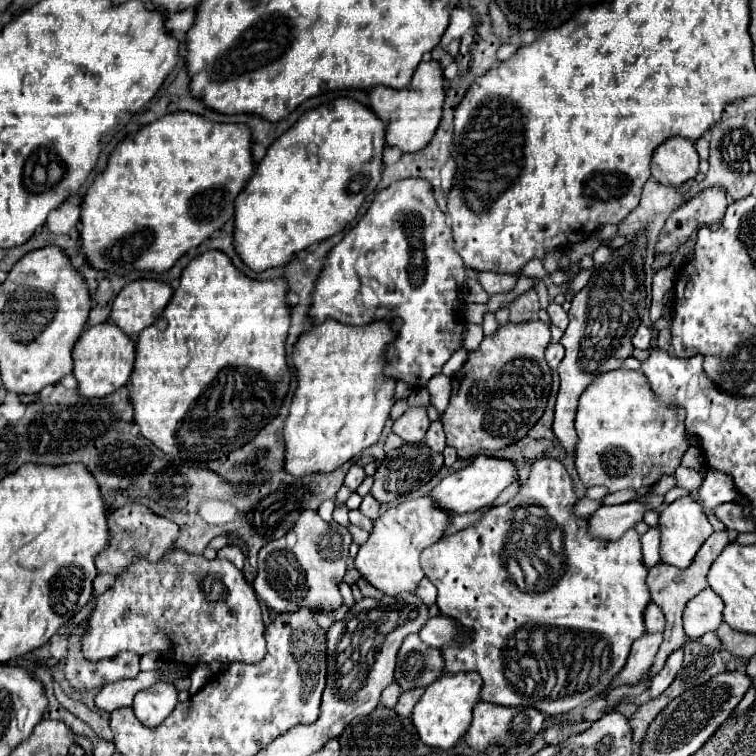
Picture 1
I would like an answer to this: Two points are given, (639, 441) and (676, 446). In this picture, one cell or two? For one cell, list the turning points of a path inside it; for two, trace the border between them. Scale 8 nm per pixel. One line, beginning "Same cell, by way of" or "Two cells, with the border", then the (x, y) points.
Same cell, by way of (659, 443)

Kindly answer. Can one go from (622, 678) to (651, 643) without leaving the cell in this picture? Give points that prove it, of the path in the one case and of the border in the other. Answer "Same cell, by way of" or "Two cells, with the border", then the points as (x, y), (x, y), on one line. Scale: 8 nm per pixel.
Same cell, by way of (640, 660)

